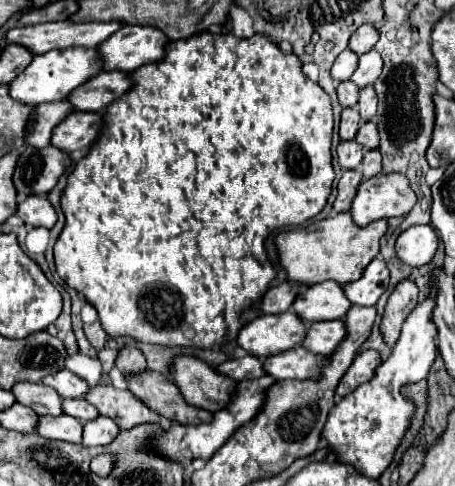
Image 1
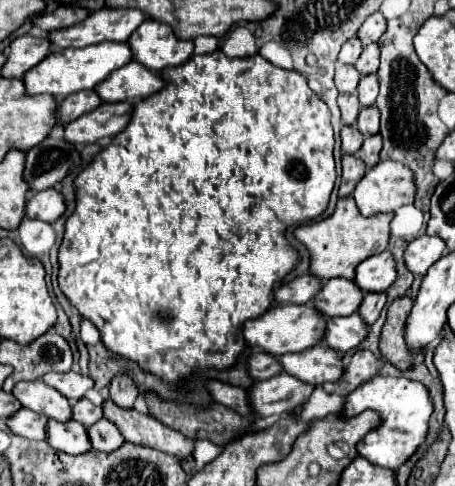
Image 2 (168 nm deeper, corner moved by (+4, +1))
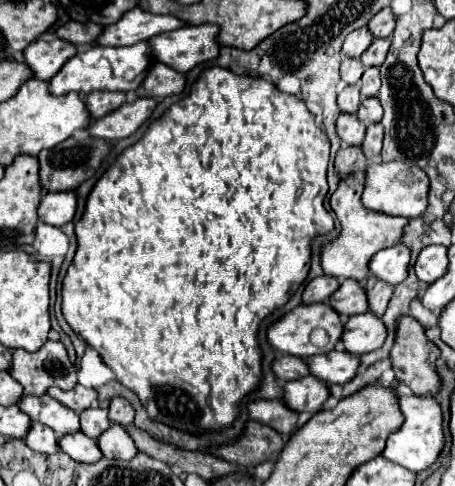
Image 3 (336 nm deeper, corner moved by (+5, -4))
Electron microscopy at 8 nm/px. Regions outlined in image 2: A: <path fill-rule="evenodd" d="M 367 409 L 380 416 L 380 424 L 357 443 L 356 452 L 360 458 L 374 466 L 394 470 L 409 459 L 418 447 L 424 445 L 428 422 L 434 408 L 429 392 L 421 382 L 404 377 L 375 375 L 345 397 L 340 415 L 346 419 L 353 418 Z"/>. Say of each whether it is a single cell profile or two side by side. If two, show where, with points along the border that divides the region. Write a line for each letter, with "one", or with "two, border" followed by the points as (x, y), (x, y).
A: one

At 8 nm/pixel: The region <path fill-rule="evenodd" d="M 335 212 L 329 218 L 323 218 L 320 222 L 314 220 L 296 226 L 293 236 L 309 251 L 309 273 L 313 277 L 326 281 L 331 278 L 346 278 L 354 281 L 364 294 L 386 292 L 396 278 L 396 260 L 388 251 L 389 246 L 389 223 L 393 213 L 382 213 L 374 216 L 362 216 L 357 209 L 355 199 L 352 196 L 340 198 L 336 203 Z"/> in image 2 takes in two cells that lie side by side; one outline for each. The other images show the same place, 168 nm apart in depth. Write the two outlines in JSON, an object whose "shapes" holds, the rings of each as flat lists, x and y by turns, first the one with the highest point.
{"shapes":[[[352,196,340,198,335,212,320,222,314,220,296,226,293,236,309,251,309,273,313,277,326,281,331,278,346,278,354,281,356,268,363,260,388,251,389,223,393,213,382,213,374,216,362,216]],[[383,251,359,263,354,285,364,294,386,292,395,278,396,260,389,251]]]}

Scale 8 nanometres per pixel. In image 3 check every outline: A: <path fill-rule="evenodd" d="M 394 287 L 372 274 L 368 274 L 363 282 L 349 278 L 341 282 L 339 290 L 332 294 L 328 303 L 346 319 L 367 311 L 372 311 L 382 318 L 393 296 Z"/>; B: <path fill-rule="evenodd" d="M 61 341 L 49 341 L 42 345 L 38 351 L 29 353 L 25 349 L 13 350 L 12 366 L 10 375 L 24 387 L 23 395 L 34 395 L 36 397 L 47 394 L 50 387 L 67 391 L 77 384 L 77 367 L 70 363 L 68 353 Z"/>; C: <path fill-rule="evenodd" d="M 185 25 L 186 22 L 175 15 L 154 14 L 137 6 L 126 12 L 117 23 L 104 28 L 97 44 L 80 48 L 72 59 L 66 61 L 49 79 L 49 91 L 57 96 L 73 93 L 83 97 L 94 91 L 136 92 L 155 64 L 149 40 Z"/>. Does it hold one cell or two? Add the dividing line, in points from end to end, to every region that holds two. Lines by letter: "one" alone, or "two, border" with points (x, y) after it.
A: two, border (364, 281), (367, 296), (369, 310)
B: one
C: two, border (148, 41), (140, 40), (129, 45), (96, 44)

